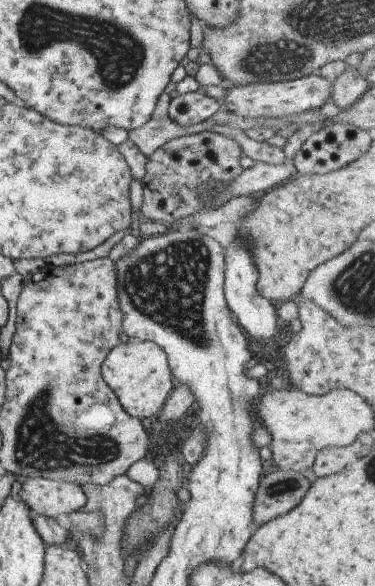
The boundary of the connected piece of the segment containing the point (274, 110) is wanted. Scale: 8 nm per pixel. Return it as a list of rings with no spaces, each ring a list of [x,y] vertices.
[[[317,72],[287,81],[255,82],[247,86],[226,84],[227,90],[221,105],[224,106],[225,111],[233,112],[237,116],[281,118],[323,106],[331,98],[332,85],[332,82],[318,75]]]

